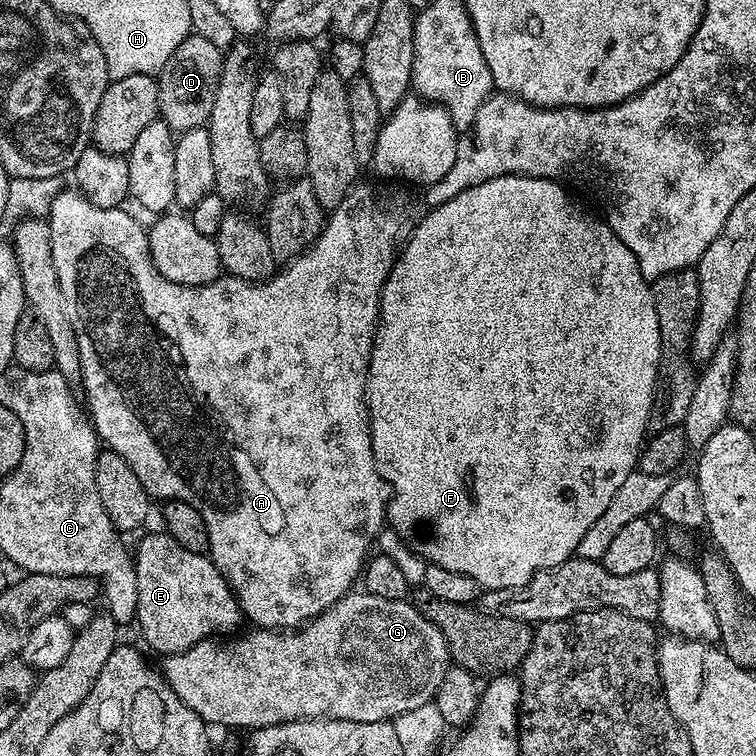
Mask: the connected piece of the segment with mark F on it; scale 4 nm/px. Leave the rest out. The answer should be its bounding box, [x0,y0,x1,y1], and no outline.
[368,176,660,589]

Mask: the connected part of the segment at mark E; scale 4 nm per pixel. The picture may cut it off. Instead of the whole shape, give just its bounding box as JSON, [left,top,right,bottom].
[134,530,242,654]

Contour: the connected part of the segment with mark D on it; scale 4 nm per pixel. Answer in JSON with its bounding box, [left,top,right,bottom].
[158,34,223,134]

